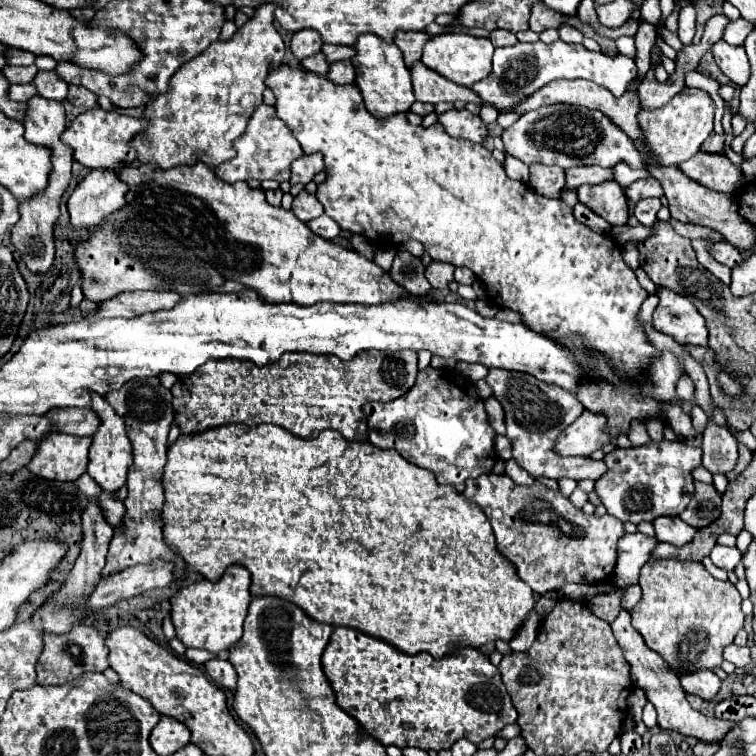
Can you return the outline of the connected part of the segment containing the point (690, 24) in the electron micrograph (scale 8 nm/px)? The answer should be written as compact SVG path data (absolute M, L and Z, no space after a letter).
M688 4L679 13L677 34L684 45L692 43L696 33L696 13L693 5Z

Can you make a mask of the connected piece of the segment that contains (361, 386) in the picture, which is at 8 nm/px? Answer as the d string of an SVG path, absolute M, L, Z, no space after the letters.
M362 351L352 361L344 363L336 357L314 357L308 355L308 367L282 367L272 363L268 367L258 367L252 361L242 359L212 359L201 365L192 375L180 377L172 391L172 405L176 409L176 423L182 433L198 433L212 429L216 425L244 423L244 425L262 425L274 423L290 433L312 439L324 429L334 429L342 433L348 441L368 441L367 418L362 410L364 401L390 401L404 395L416 381L416 353L384 353L384 351Z

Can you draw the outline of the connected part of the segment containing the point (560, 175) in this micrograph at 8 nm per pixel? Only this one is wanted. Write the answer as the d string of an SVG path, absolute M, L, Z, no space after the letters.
M540 163L530 165L530 187L534 187L544 197L560 197L564 189L564 169L546 167Z

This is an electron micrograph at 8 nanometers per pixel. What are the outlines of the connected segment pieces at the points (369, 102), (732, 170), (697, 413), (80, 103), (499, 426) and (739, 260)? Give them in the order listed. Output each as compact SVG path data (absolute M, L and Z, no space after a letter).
M360 35L352 45L356 51L350 59L356 69L356 87L362 93L366 109L374 117L388 117L392 113L406 113L410 105L416 101L412 95L412 81L408 79L408 69L402 61L400 49L392 43L384 43L378 35Z
M698 151L678 167L696 183L718 193L732 193L734 185L740 179L740 169L724 153L712 155Z
M694 405L694 407L692 407L690 417L692 417L692 425L694 425L696 429L700 429L700 431L704 431L704 429L706 429L708 417L706 417L706 413L704 413L704 411L702 411L698 405Z
M70 85L66 101L70 105L78 107L78 109L94 109L94 107L98 107L98 97L92 91L88 91L88 89L80 87L80 85Z
M488 397L484 401L486 413L488 413L488 420L495 432L500 435L506 434L504 410L501 403L498 403L494 397Z
M726 241L714 243L714 245L710 247L710 251L712 251L712 255L714 255L720 263L724 263L724 265L728 265L728 267L738 267L738 265L744 263L742 253L740 253L736 247L728 245Z

